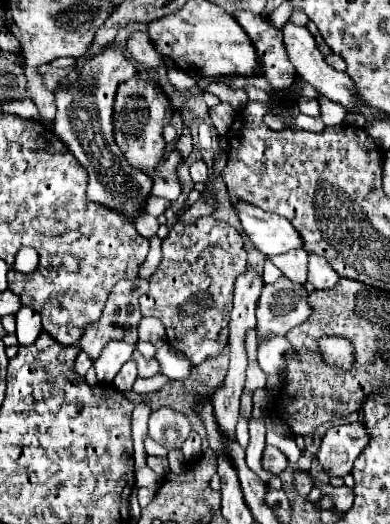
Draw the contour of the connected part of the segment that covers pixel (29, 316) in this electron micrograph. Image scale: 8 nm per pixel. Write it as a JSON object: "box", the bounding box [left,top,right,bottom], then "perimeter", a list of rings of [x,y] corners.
{"box":[16,305,42,345],"perimeter":[[[22,305],[16,311],[16,337],[20,345],[30,345],[38,339],[38,335],[42,333],[42,321],[38,311],[34,311],[28,305]]]}

